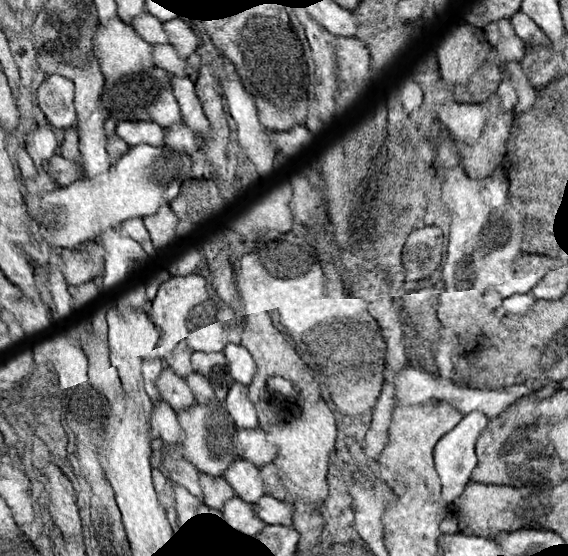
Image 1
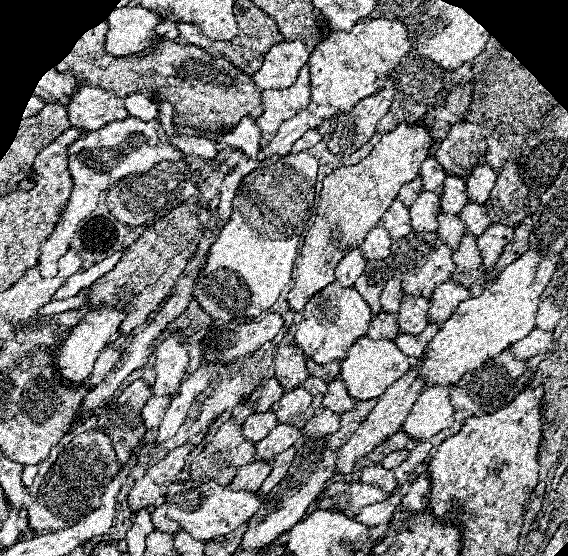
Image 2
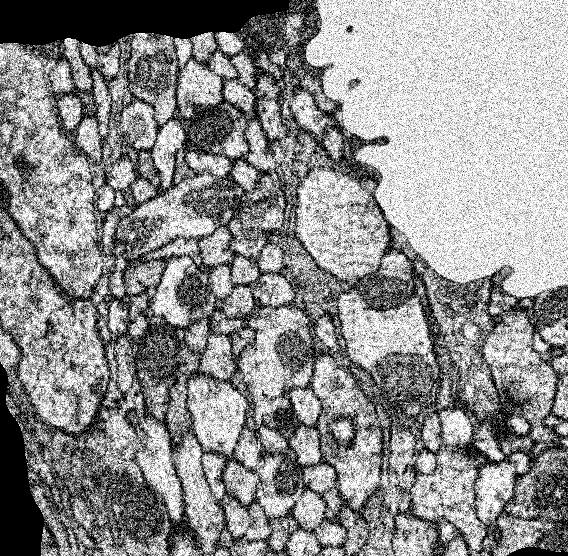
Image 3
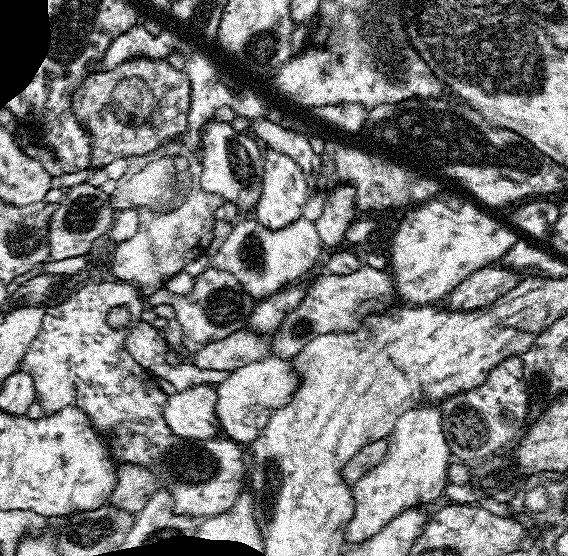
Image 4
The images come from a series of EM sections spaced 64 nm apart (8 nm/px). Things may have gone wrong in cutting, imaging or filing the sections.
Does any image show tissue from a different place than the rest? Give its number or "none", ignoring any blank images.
4

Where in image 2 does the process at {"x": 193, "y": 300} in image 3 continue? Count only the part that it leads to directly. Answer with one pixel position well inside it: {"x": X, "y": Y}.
{"x": 311, "y": 469}

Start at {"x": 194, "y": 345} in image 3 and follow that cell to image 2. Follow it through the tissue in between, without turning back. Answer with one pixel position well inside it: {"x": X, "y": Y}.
{"x": 325, "y": 422}

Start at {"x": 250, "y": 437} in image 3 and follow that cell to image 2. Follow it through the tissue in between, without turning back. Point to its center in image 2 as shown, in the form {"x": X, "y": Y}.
{"x": 384, "y": 324}

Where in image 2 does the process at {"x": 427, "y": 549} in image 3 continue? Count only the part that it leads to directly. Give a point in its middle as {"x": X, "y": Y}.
{"x": 353, "y": 130}

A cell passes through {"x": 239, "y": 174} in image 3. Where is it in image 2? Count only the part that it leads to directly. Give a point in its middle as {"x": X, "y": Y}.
{"x": 161, "y": 520}

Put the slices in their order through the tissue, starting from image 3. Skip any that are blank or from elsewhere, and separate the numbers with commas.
3, 1, 2

